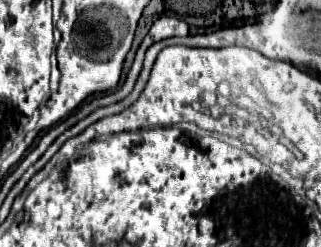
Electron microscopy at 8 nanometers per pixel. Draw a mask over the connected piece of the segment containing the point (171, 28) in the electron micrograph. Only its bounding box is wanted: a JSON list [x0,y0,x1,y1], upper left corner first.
[134,16,188,64]

